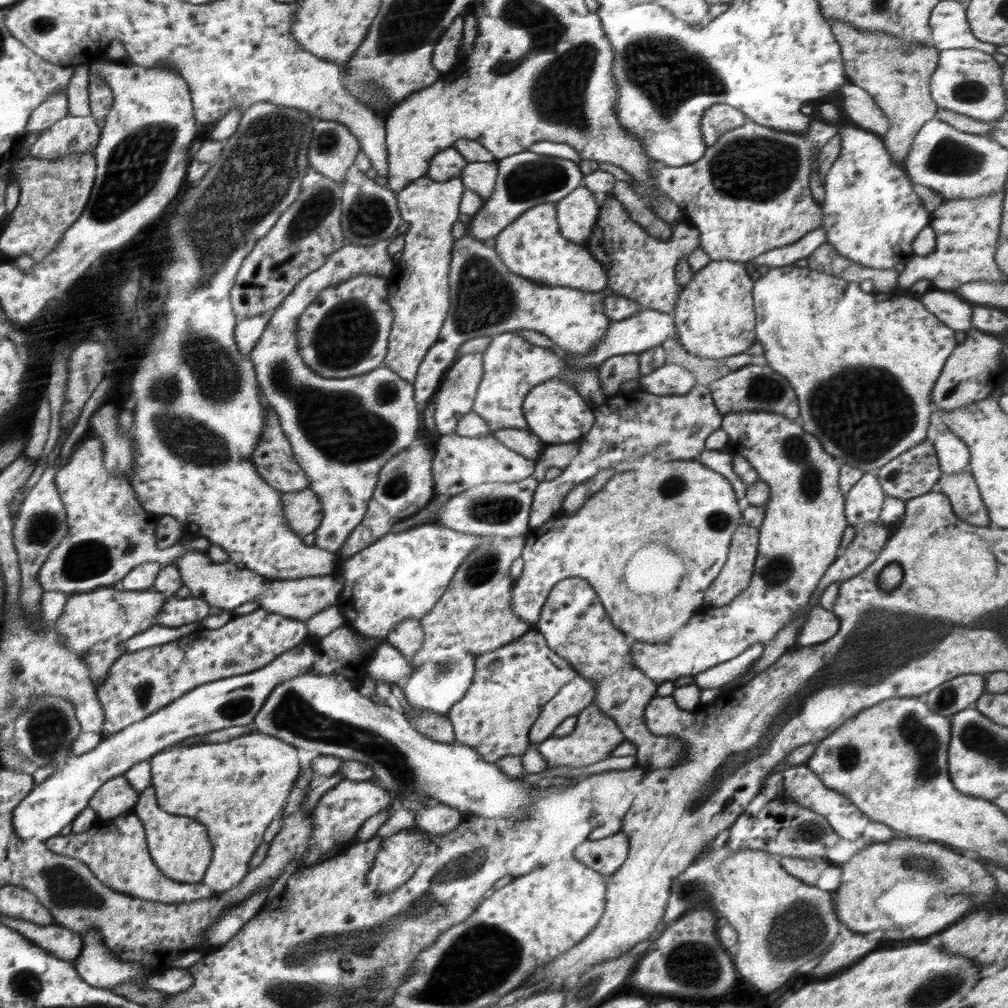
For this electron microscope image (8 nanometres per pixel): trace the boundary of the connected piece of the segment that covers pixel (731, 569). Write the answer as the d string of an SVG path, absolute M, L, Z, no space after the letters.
M740 525L734 532L726 563L704 595L701 610L721 607L747 588L758 558L759 530Z

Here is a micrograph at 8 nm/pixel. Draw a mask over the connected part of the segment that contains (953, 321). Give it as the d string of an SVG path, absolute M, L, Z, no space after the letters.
M932 289L919 301L952 330L967 332L973 327L973 304L964 301L955 292Z

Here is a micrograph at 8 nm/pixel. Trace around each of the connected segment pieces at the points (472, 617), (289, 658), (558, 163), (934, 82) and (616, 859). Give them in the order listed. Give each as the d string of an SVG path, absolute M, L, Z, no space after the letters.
M527 535L489 538L487 544L475 548L462 561L434 608L419 620L424 640L413 659L408 660L412 670L428 660L436 649L462 646L476 658L529 632L524 621L513 613L512 589L515 581L509 575L510 568L521 559Z
M305 646L288 649L280 656L279 661L272 661L258 670L239 674L238 676L229 676L221 678L206 684L201 684L193 688L190 692L183 694L174 702L160 708L159 711L147 716L146 719L139 723L131 724L130 727L120 730L112 736L103 738L101 743L94 749L89 750L82 756L72 756L69 762L62 765L57 771L49 776L42 784L35 786L35 790L30 792L14 810L14 829L23 840L36 841L44 843L68 826L86 806L89 806L90 800L95 796L95 792L108 780L122 776L124 772L130 770L136 763L149 759L154 755L158 755L164 749L173 747L174 744L192 738L192 736L211 733L222 729L230 728L230 726L252 726L256 713L268 698L270 692L277 684L289 678L310 673L312 652Z
M532 150L520 152L497 161L497 179L492 196L472 216L468 234L476 240L492 243L523 212L544 203L557 203L580 186L585 176L578 164L556 156L542 156Z
M972 48L942 50L928 87L932 100L939 108L990 123L1007 117L1007 94L1002 86L1002 72L1002 64L997 63L992 55L980 50Z
M620 831L597 840L586 839L571 857L600 874L611 875L626 860L628 851L628 836Z

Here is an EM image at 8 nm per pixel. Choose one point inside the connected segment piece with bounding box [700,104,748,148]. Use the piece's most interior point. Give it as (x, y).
(719, 118)

